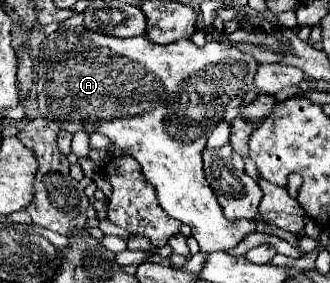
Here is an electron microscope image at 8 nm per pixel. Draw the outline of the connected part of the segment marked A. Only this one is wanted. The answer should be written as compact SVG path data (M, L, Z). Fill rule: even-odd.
M83 26L61 28L49 34L41 42L37 102L39 102L39 112L49 120L53 120L61 130L67 130L71 134L83 128L87 132L97 130L109 136L115 146L127 148L129 156L133 156L143 166L145 178L157 188L157 198L161 208L171 218L177 218L179 222L191 226L193 238L197 240L199 248L203 252L215 252L215 250L227 252L235 248L249 232L255 232L255 222L225 220L223 210L205 180L201 152L207 144L207 134L219 122L219 112L225 112L227 108L237 108L243 102L245 94L255 90L253 78L257 66L259 64L255 58L251 58L251 54L243 54L233 44L207 42L205 46L195 46L191 40L183 40L159 46L143 36L111 38L107 34L85 30ZM121 108L143 108L143 112L127 116L127 112L121 112ZM91 116L119 116L119 118L111 118L105 122L95 120L91 124Z

